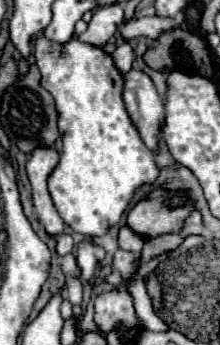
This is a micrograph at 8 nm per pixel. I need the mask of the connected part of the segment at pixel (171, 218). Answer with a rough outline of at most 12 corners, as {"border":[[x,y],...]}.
{"border":[[162,189],[140,201],[128,227],[142,237],[180,231],[194,205],[172,211]]}

